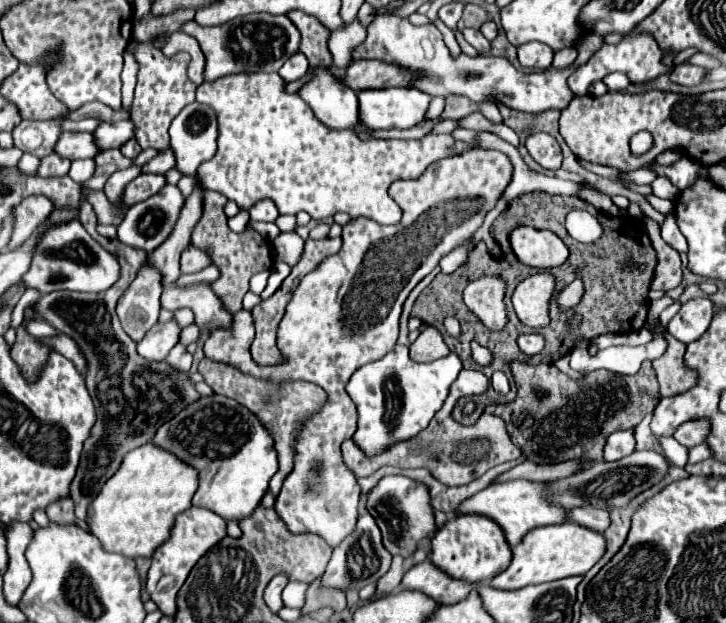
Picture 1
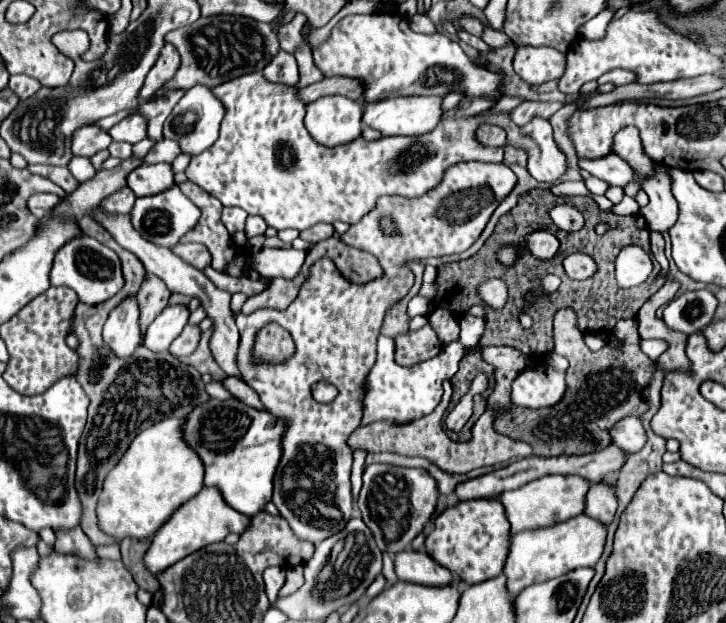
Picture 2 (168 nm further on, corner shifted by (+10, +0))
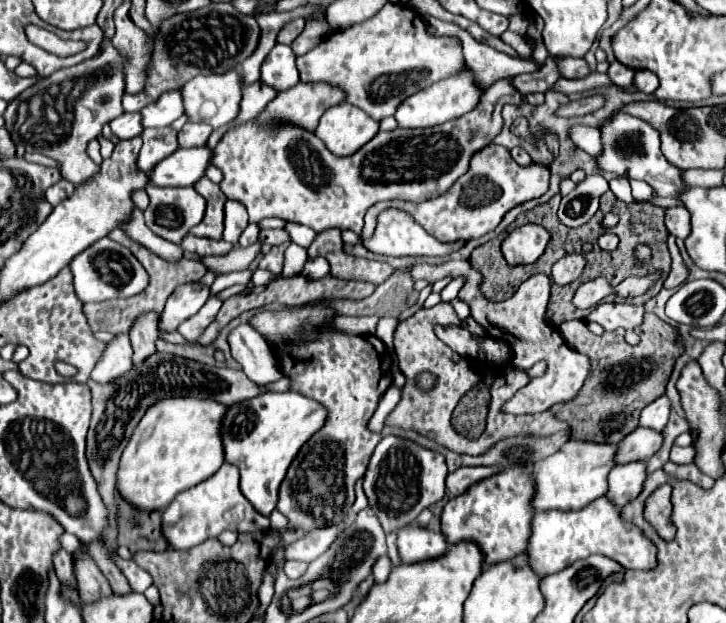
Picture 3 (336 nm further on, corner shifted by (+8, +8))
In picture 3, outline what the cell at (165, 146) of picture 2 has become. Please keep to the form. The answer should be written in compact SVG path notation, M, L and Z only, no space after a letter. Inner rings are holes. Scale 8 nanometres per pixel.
M186 124L180 132L178 132L178 146L180 148L196 148L196 146L204 146L208 136L210 136L212 128L208 124Z

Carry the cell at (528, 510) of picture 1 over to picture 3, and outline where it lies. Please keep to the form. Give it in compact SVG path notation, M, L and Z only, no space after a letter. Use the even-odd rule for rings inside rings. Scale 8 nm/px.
M566 442L556 454L536 462L532 466L534 496L530 506L534 512L546 510L580 510L592 500L606 494L606 476L614 466L614 446L590 444L590 442Z

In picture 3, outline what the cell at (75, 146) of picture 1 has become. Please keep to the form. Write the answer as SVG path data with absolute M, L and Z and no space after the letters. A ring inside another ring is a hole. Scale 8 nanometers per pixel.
M138 112L136 114L122 114L114 120L110 120L110 128L112 128L112 134L116 134L120 140L138 136L142 132L140 114Z

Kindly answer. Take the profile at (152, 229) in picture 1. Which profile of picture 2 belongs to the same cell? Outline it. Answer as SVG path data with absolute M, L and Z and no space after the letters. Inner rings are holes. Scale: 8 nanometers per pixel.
M178 186L156 194L156 196L144 196L136 200L136 206L132 210L132 224L134 228L150 242L158 244L158 246L166 246L172 248L186 232L190 232L200 218L200 208L196 208L194 202L190 202L182 190Z

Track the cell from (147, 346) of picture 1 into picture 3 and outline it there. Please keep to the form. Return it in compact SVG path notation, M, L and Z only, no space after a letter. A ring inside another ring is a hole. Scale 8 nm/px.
M190 282L184 286L178 286L170 298L166 300L166 306L160 314L160 332L162 334L170 334L176 332L176 328L190 318L192 314L196 314L204 302L210 298L210 288L202 286L198 282Z

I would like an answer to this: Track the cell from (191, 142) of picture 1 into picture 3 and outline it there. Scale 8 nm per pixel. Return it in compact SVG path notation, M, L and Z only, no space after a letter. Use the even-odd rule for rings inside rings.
M226 72L226 74L218 74L218 76L198 76L192 78L190 82L186 82L184 90L182 90L182 100L184 100L184 114L188 118L188 122L204 122L208 126L222 128L226 124L230 124L238 112L240 112L240 100L242 100L242 90L240 90L240 74L234 72Z

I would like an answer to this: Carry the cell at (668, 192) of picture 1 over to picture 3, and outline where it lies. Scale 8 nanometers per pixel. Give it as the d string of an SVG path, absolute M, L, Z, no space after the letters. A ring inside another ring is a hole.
M612 178L610 180L610 190L614 192L614 196L618 200L626 203L635 203L634 196L632 196L632 188L630 182L626 178Z

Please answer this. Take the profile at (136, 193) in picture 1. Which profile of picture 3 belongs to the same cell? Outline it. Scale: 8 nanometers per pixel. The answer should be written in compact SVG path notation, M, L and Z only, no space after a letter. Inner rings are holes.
M206 146L200 148L178 148L174 154L158 162L148 174L150 186L192 186L204 176L210 164L210 152Z

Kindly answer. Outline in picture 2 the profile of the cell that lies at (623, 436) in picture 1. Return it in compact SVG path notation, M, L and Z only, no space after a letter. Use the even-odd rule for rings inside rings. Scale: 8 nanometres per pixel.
M638 416L620 420L612 428L610 434L612 434L612 442L618 448L622 448L626 454L634 454L646 444L646 432L642 426L642 418L638 418Z

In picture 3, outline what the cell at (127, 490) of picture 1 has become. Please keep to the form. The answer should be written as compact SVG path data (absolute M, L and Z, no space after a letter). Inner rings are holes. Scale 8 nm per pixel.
M170 398L154 404L154 408L150 408L150 412L146 412L146 416L140 420L130 444L122 454L120 468L116 472L116 492L122 496L122 500L126 500L138 512L154 512L166 508L182 490L188 490L210 478L224 462L222 440L218 440L218 420L222 420L222 412L226 412L226 406L214 400Z

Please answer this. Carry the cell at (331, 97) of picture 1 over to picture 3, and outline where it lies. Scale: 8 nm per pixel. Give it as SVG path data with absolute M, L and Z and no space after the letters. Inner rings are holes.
M346 100L326 108L316 128L316 136L336 156L350 156L362 148L376 132L378 122Z

